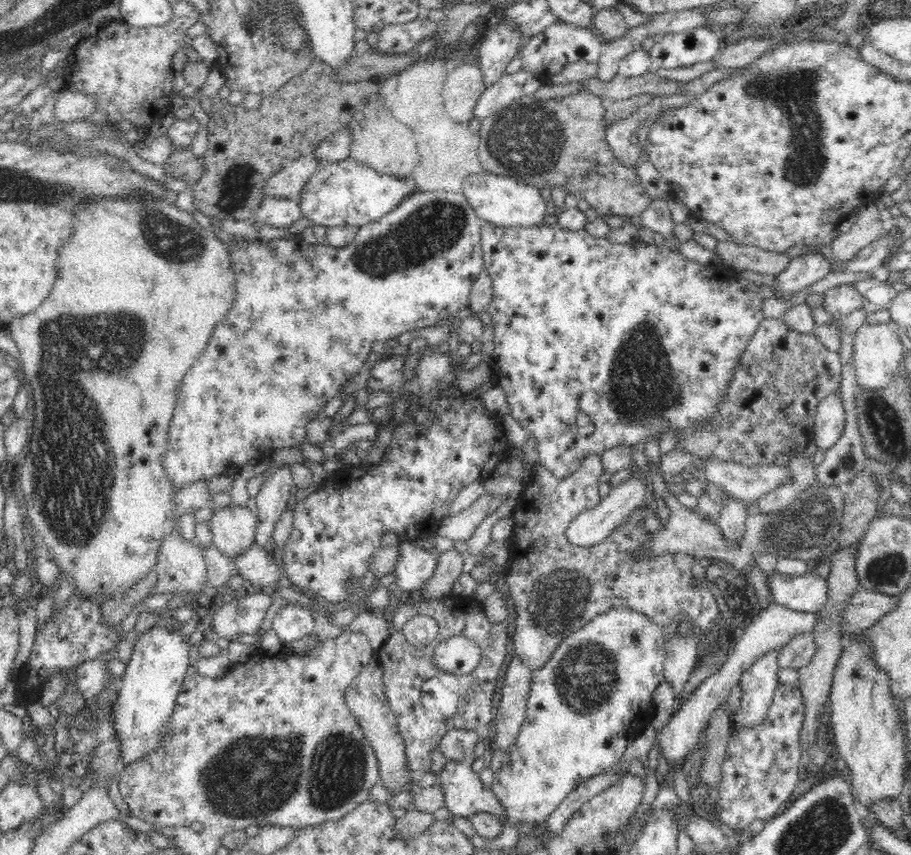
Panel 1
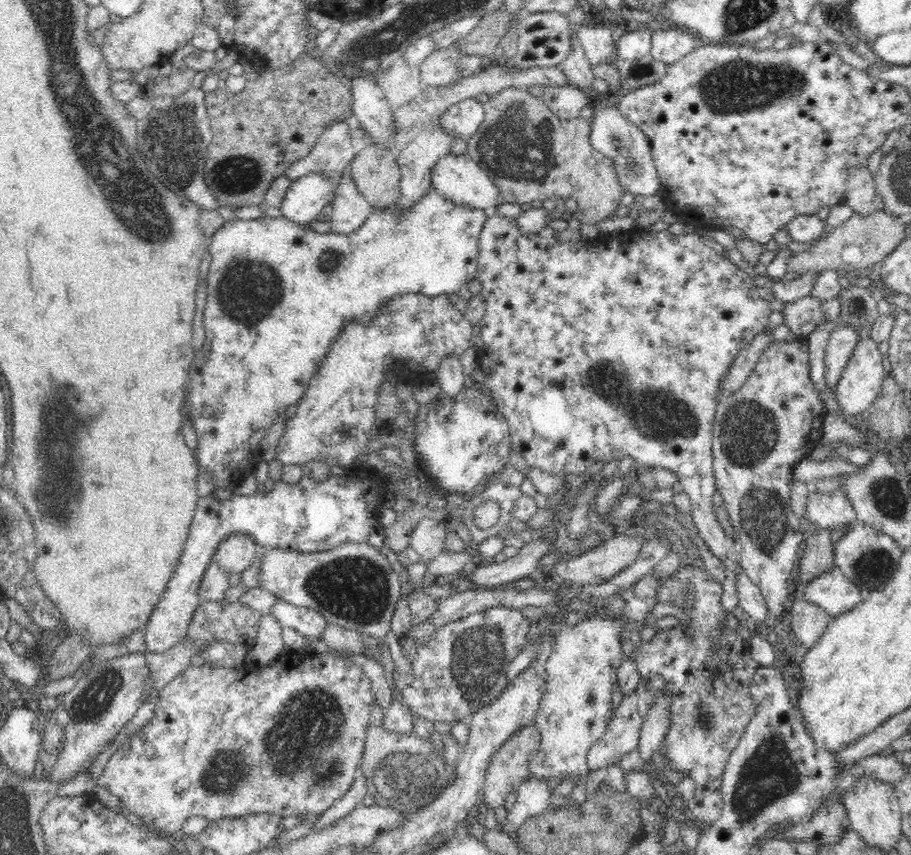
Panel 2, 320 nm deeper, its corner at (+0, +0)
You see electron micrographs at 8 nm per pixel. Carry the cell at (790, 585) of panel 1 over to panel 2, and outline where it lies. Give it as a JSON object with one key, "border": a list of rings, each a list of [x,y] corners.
{"border":[[[836,567],[829,572],[822,574],[813,582],[804,585],[801,588],[801,594],[804,596],[805,600],[812,602],[815,606],[820,606],[831,619],[848,612],[848,610],[852,610],[854,606],[857,606],[863,600],[861,589],[844,576]]]}

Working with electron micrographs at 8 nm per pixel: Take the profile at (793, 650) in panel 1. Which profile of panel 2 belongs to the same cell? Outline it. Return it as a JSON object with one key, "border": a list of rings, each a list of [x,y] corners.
{"border":[[[802,594],[794,600],[789,614],[792,617],[792,635],[796,634],[800,642],[808,648],[816,644],[825,627],[832,620],[820,606],[805,600]]]}

